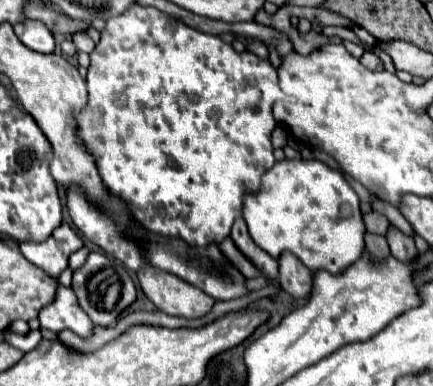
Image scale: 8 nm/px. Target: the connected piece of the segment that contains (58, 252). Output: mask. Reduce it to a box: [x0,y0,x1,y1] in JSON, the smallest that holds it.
[20,222,84,278]

